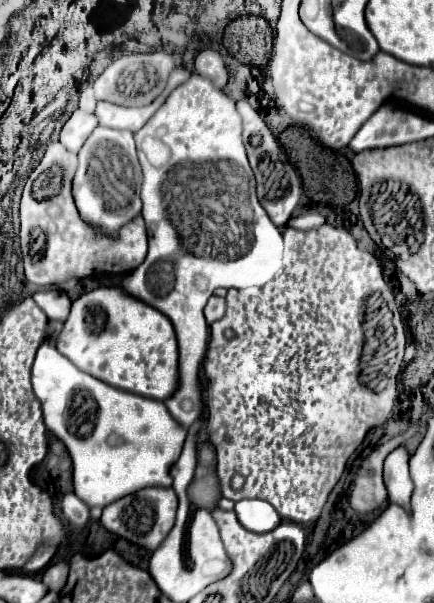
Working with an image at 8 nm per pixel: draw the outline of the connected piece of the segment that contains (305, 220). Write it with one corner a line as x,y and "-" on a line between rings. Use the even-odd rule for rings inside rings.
308,211
305,215
299,215
299,217
293,217
287,221
289,227
301,229
301,231
311,231
315,227
321,227
323,223
325,223
325,217
317,211

